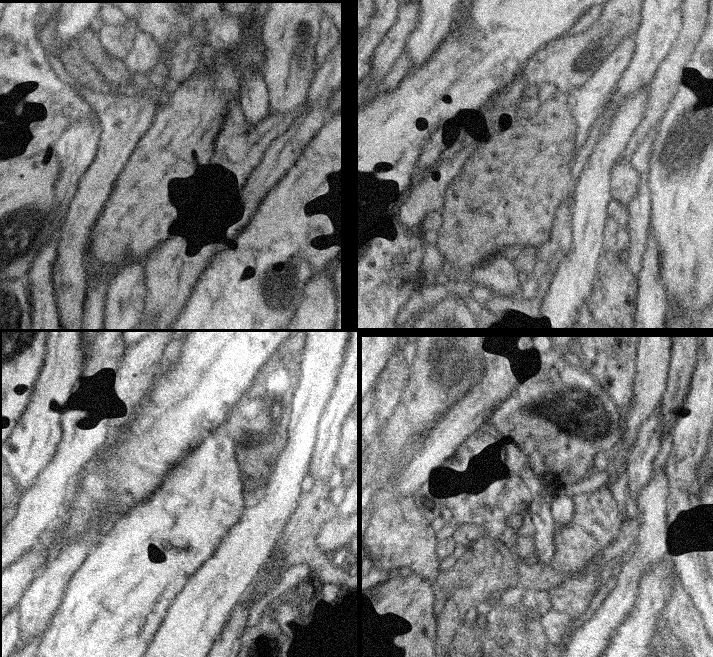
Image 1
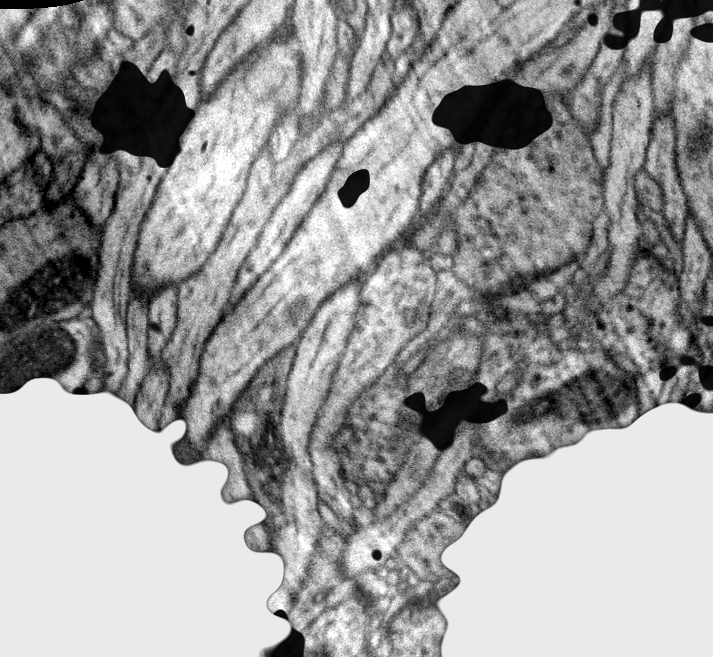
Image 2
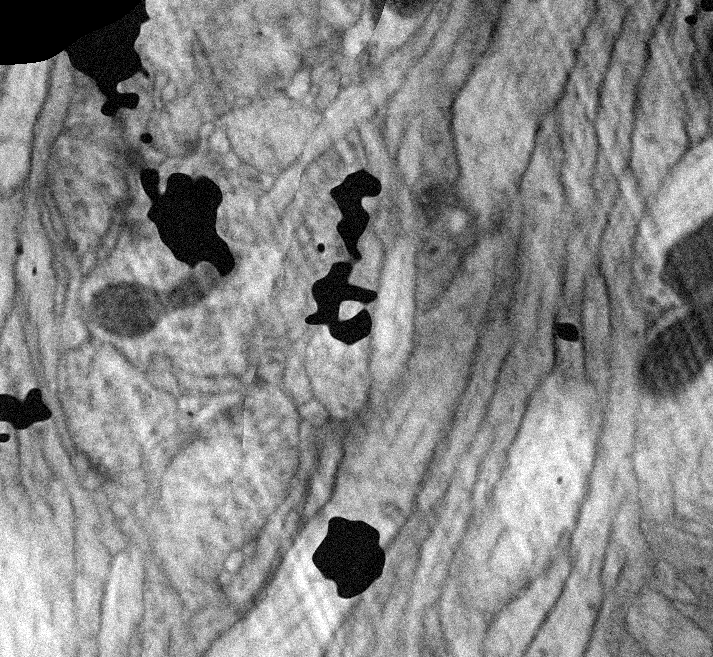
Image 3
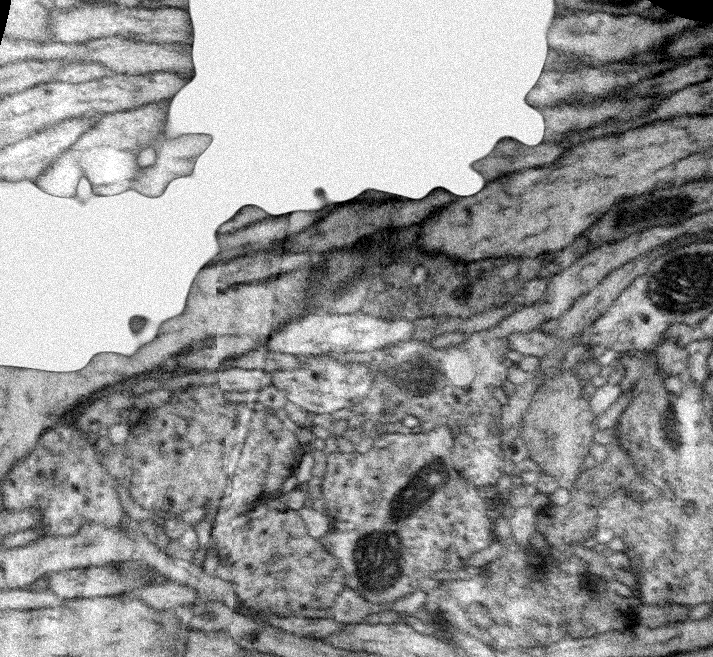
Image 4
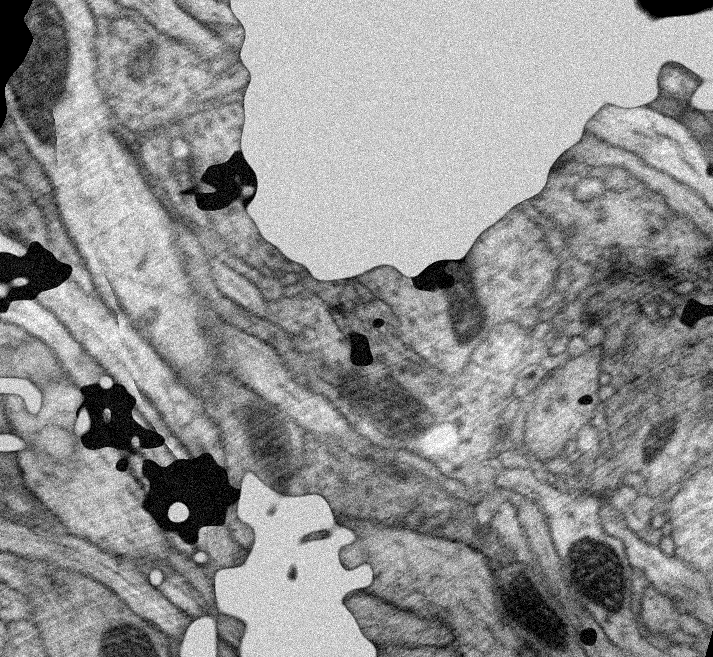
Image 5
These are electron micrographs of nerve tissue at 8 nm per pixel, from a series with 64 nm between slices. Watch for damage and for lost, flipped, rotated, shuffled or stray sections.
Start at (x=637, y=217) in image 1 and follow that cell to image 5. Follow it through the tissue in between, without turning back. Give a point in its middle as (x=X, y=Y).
(x=204, y=8)

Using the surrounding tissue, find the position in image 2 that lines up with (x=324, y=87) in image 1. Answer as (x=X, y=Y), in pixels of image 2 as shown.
(x=346, y=103)

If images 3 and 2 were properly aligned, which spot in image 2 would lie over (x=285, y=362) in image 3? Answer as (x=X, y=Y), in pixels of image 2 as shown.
(x=456, y=313)

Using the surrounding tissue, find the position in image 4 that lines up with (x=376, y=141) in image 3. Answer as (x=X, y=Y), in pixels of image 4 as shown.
(x=519, y=337)

